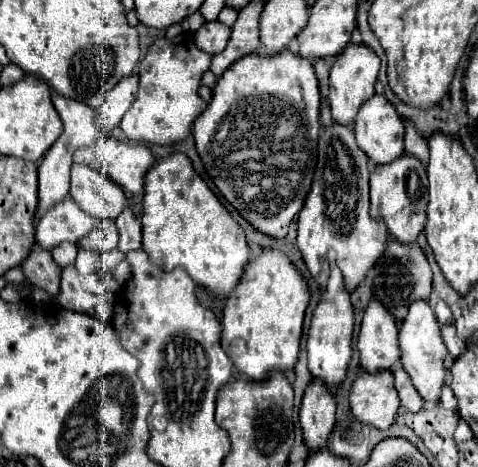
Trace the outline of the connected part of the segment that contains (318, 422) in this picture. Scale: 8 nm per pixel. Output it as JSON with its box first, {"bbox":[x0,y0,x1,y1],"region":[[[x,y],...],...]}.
{"bbox":[299,379,337,451],"region":[[[311,379],[311,383],[305,389],[299,411],[303,439],[309,451],[327,445],[327,439],[335,425],[335,409],[337,409],[335,393],[331,393],[325,383]]]}

